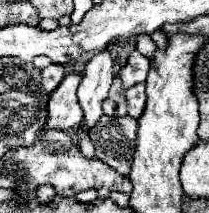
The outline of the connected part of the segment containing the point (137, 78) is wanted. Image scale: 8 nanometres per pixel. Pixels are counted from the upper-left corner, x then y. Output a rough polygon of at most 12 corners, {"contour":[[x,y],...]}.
{"contour":[[132,51],[118,73],[124,89],[144,83],[150,61]]}

